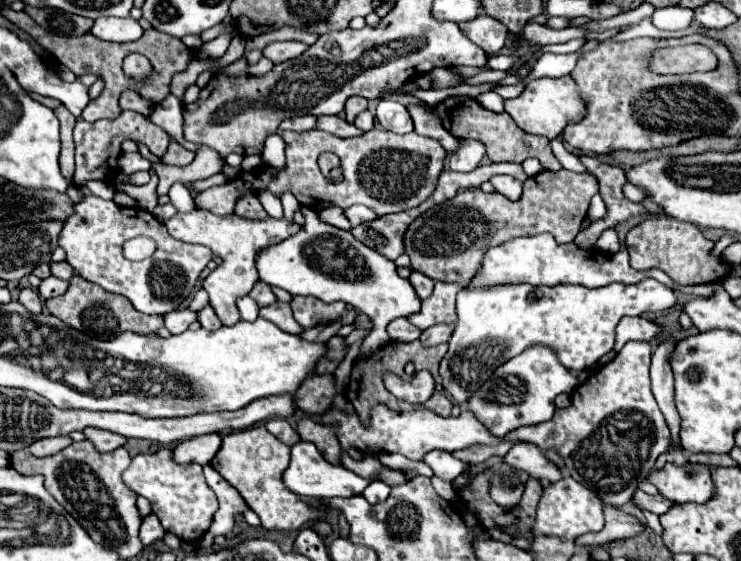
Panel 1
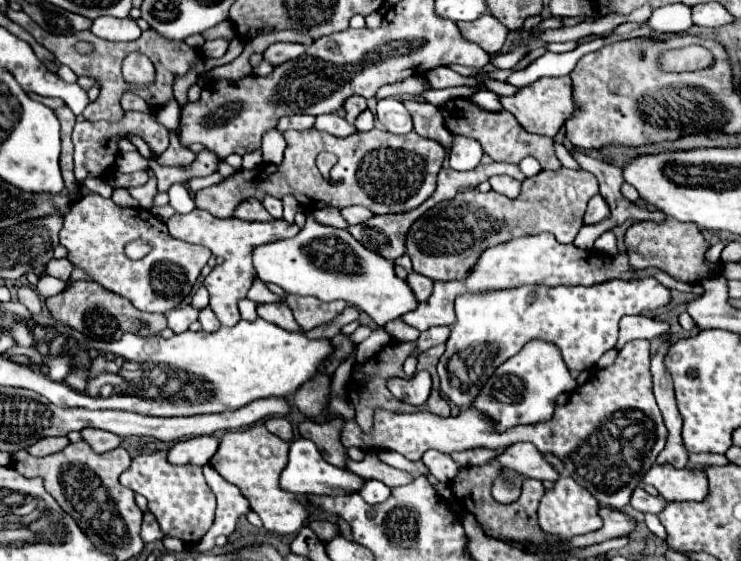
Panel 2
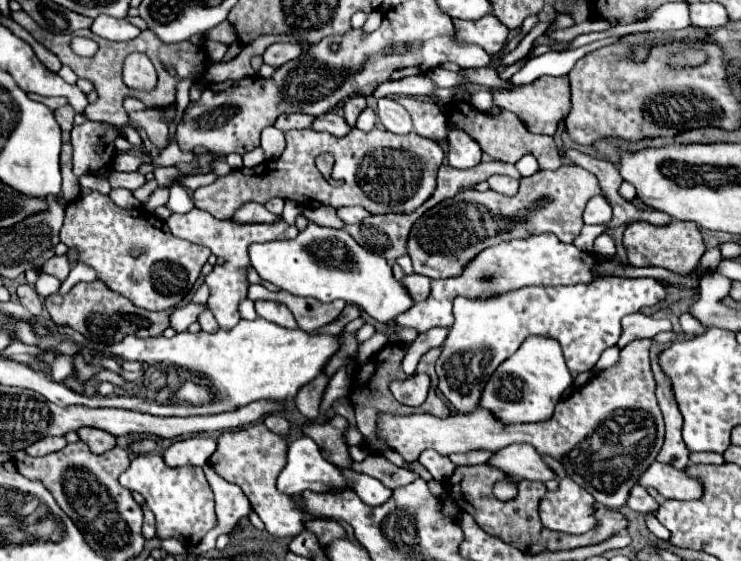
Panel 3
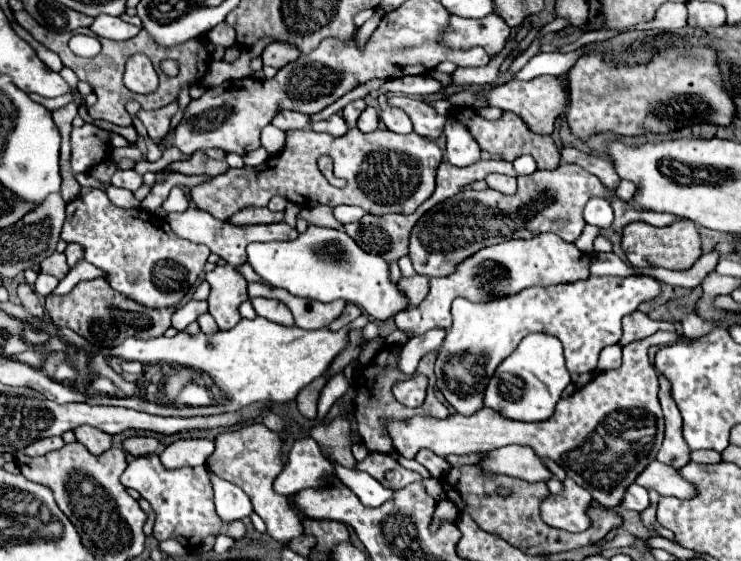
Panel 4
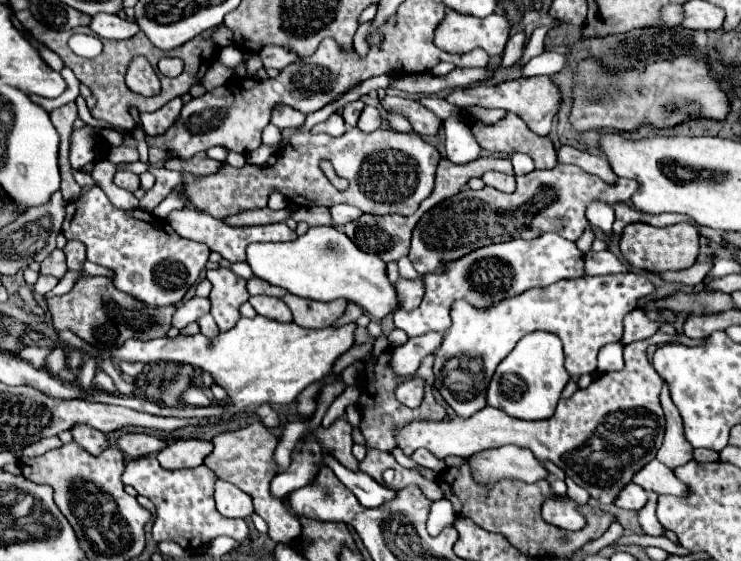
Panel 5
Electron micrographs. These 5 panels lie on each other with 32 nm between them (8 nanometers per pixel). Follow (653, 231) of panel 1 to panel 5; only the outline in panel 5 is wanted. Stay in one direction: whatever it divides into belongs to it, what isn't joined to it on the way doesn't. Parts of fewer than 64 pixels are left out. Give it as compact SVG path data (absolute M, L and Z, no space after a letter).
M630 224L626 226L620 238L620 252L624 260L636 270L666 272L666 270L684 270L696 262L700 234L692 224L672 224L666 228L654 228L650 224Z

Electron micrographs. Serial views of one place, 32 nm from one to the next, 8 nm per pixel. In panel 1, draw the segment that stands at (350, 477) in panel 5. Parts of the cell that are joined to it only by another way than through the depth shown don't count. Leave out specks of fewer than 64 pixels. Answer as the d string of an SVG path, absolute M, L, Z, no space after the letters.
M374 480L374 482L370 482L370 484L364 488L362 496L364 496L370 504L384 502L384 500L390 496L390 486L384 484L384 482L380 482L380 480Z

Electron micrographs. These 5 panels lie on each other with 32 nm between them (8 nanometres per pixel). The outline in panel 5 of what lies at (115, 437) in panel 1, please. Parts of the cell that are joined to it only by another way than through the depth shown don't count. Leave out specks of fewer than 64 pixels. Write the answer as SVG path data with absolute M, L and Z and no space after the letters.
M76 424L70 428L72 432L72 438L74 442L88 450L92 456L98 456L104 448L108 448L108 440L106 440L106 434L100 432L100 430L94 430L90 426L84 426L84 424Z

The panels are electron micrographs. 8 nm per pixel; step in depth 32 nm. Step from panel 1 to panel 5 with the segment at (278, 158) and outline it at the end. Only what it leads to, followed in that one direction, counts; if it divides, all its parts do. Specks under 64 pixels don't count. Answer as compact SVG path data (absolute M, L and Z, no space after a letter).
M268 124L266 130L262 132L262 142L270 144L270 146L276 146L280 142L280 130L274 124Z

